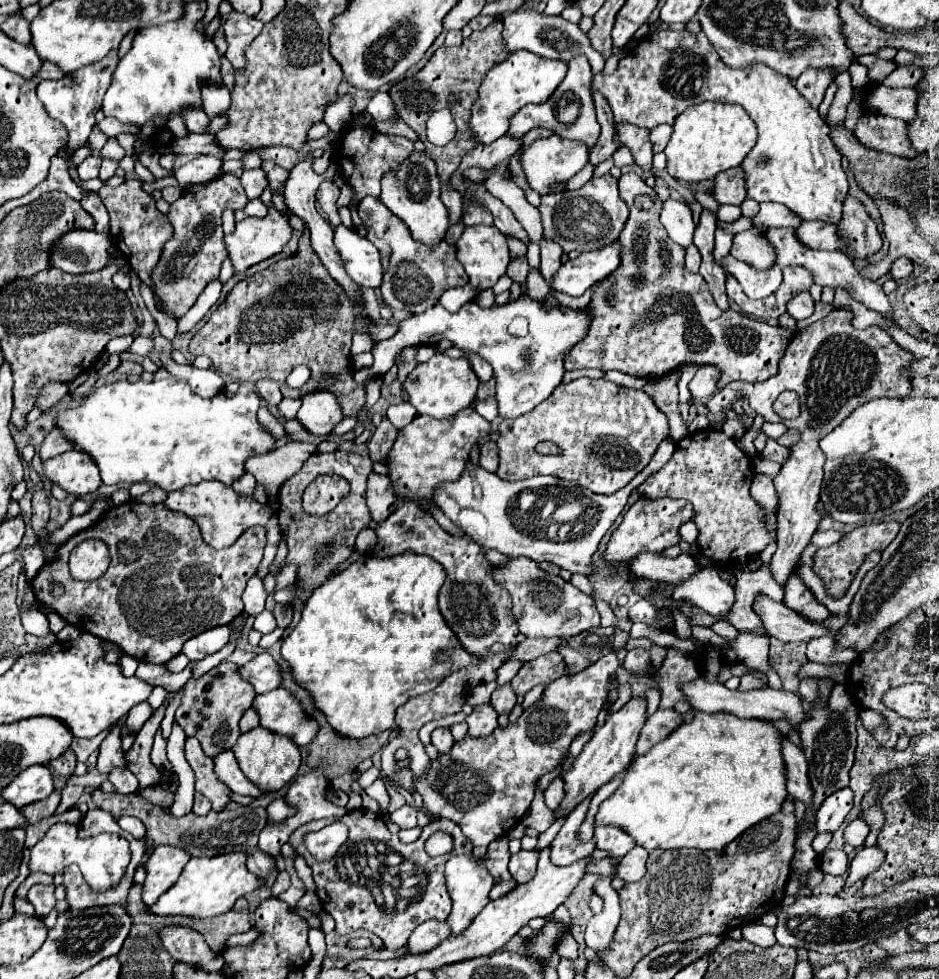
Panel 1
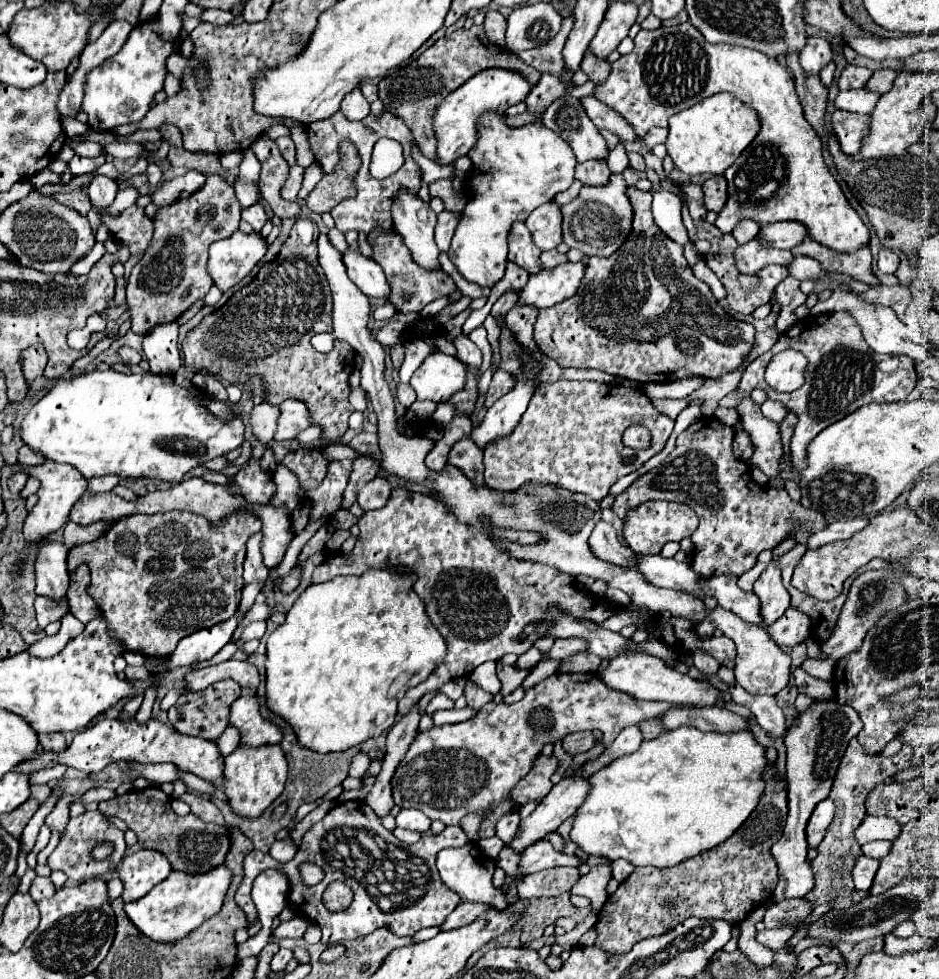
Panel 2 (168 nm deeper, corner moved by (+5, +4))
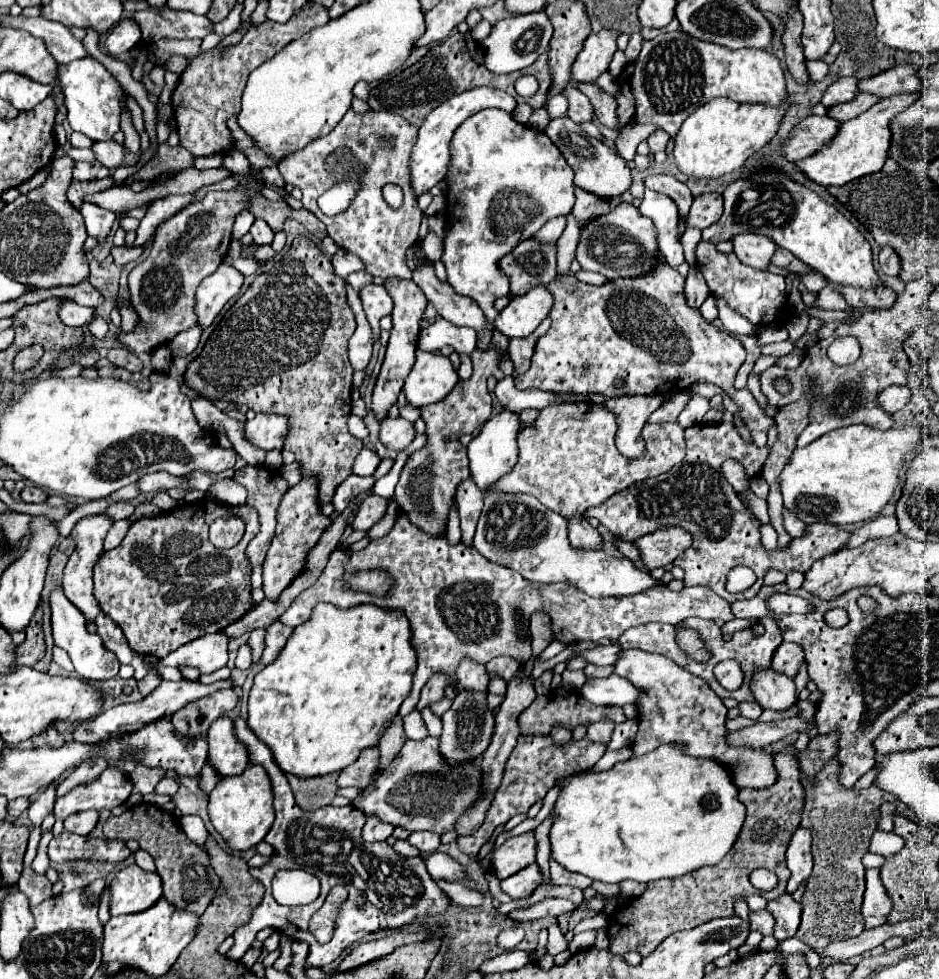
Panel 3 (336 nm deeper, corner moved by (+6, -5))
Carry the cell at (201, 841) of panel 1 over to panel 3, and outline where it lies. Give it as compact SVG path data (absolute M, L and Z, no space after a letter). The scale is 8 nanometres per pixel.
M140 802L128 808L122 816L110 816L104 822L104 836L118 838L124 842L128 838L138 840L140 848L154 858L156 872L160 874L164 884L164 896L168 902L174 902L174 906L182 906L186 910L194 910L196 914L202 914L210 904L210 900L214 898L220 880L216 878L216 872L210 866L210 854L186 838L174 814L154 804Z

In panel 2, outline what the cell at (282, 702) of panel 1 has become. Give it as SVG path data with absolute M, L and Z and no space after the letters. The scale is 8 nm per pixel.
M239 697L231 705L229 725L235 727L241 735L239 745L259 747L259 745L275 745L281 741L281 731L261 717L257 697Z

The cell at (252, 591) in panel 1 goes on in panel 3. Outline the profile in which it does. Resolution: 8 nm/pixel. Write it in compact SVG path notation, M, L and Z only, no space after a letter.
M244 466L244 468L240 468L240 470L234 472L234 480L248 490L248 500L246 500L246 504L250 504L252 508L256 508L258 518L260 518L260 532L258 532L258 536L256 536L256 538L248 544L248 548L246 548L246 556L248 556L248 560L250 560L250 566L256 568L256 566L262 566L264 556L266 556L266 550L268 550L270 540L272 540L272 536L274 536L276 508L278 508L282 496L286 494L286 490L288 490L288 484L286 484L286 480L282 480L280 472L268 470L266 466Z

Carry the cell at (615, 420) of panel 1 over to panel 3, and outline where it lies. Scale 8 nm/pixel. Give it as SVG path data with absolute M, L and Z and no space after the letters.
M560 402L560 404L550 404L538 412L538 418L534 420L532 426L524 426L518 434L518 462L514 468L504 474L494 486L490 486L490 492L500 494L530 494L550 510L562 514L564 518L572 516L584 516L584 512L592 506L600 506L606 502L610 496L616 492L626 490L634 482L642 482L654 476L664 474L670 470L674 464L678 464L684 454L684 428L678 426L678 422L668 422L668 424L644 424L644 440L646 440L646 454L642 458L624 458L616 446L614 446L614 436L618 432L618 418L612 410L594 404L594 402Z

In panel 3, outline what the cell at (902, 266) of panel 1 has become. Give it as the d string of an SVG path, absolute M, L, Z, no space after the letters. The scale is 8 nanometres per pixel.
M882 248L882 252L880 252L880 268L882 268L882 272L888 274L888 276L898 276L898 272L900 272L900 262L898 262L898 256L894 254L894 250Z

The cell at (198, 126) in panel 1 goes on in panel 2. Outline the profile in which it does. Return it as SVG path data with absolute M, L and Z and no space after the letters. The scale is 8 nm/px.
M167 73L167 75L165 75L165 83L163 83L163 89L165 89L167 97L173 97L173 95L177 95L177 93L181 91L181 81L179 81L177 77L173 77L171 73Z

